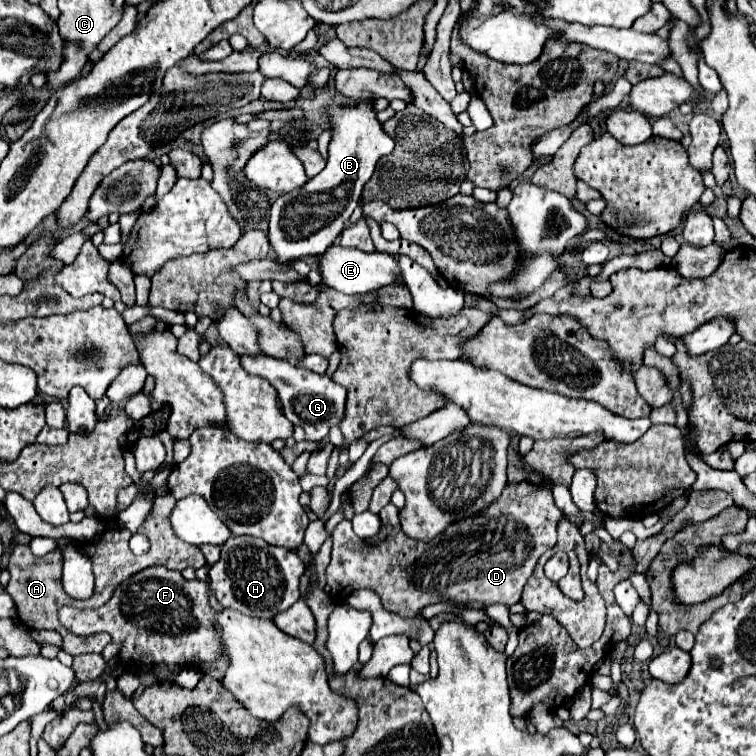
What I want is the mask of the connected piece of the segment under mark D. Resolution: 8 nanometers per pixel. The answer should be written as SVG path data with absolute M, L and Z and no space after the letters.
M520 482L516 486L506 486L502 496L490 504L484 512L452 524L446 528L444 534L436 536L432 542L418 542L406 536L398 522L398 508L394 504L386 504L380 510L380 532L370 540L360 540L352 532L352 524L342 520L332 530L332 560L326 568L326 580L334 580L330 596L334 602L344 602L352 594L352 590L368 588L376 592L382 600L384 610L394 612L404 618L418 616L420 608L442 602L442 600L458 600L458 602L478 602L478 604L506 604L512 606L520 602L522 588L530 578L532 570L536 568L538 558L556 544L556 524L562 512L556 508L552 490L538 488L528 482Z

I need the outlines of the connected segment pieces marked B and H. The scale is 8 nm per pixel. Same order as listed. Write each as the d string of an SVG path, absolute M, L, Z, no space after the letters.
M332 100L326 106L328 130L332 134L328 144L326 168L310 178L304 188L278 196L270 210L268 238L278 254L278 262L286 264L296 258L318 256L344 230L348 216L360 204L364 184L372 178L378 160L394 150L394 140L382 130L376 118L372 100L358 100L354 106Z
M232 536L222 546L222 556L210 568L208 578L216 600L224 608L234 608L248 616L270 620L274 614L284 612L300 598L298 584L304 570L306 566L294 550L270 546L264 540L252 536Z

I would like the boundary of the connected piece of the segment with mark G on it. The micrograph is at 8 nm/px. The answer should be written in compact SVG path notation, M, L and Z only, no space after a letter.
M244 354L240 356L240 364L248 374L266 378L278 392L278 398L284 406L284 416L292 422L304 428L306 440L316 442L322 440L328 434L328 428L334 424L340 424L344 416L344 400L346 392L342 386L332 382L328 376L320 376L316 372L310 372L306 368L298 368L290 364L288 360L280 360L268 354Z

